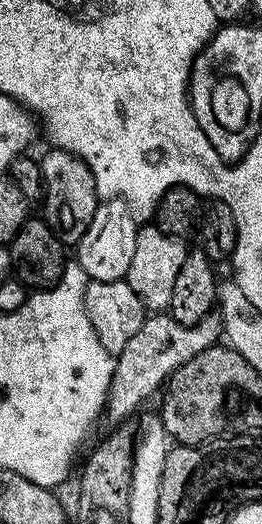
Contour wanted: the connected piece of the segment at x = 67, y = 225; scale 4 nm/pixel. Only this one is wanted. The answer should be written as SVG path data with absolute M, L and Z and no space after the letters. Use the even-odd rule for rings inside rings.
M47 148L46 154L41 154L42 167L42 200L40 202L41 220L64 243L77 243L84 235L100 204L96 191L96 179L92 171L88 171L88 163L76 155L63 149Z

